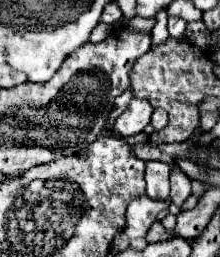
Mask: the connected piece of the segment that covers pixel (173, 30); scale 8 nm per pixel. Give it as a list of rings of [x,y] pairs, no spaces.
[[[169,17],[169,37],[171,39],[181,39],[185,35],[187,23],[179,17]]]

